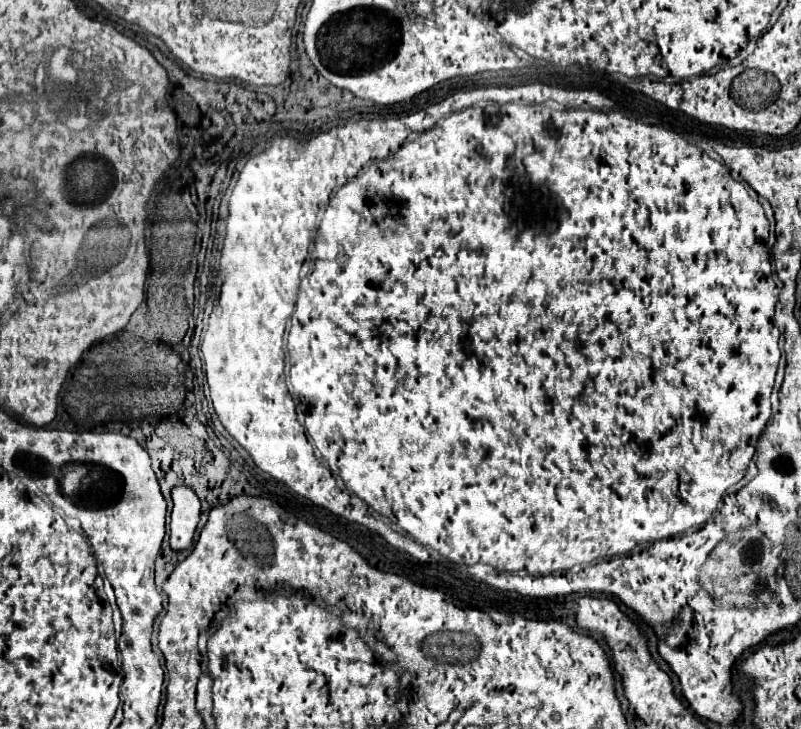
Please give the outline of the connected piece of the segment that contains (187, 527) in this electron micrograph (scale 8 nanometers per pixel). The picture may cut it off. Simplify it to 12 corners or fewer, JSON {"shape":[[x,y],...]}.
{"shape":[[192,487],[172,489],[170,545],[190,547],[200,519]]}

